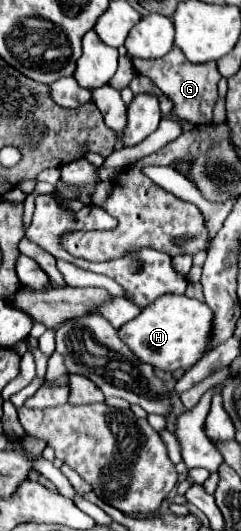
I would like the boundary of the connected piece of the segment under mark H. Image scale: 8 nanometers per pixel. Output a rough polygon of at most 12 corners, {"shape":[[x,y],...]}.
{"shape":[[161,295],[119,329],[139,361],[189,369],[213,311]]}

